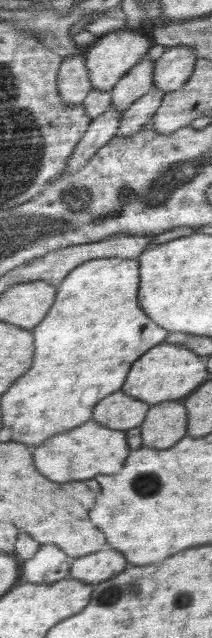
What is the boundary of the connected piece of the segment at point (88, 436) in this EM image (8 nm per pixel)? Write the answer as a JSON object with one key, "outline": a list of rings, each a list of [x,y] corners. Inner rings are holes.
{"outline":[[[88,421],[80,427],[75,427],[60,434],[54,434],[46,438],[40,446],[34,447],[32,457],[36,469],[44,477],[56,483],[64,481],[82,481],[92,479],[98,473],[118,473],[122,469],[122,463],[126,461],[130,449],[126,443],[125,431],[114,431],[94,421]],[[90,465],[90,467],[88,467]]]}

